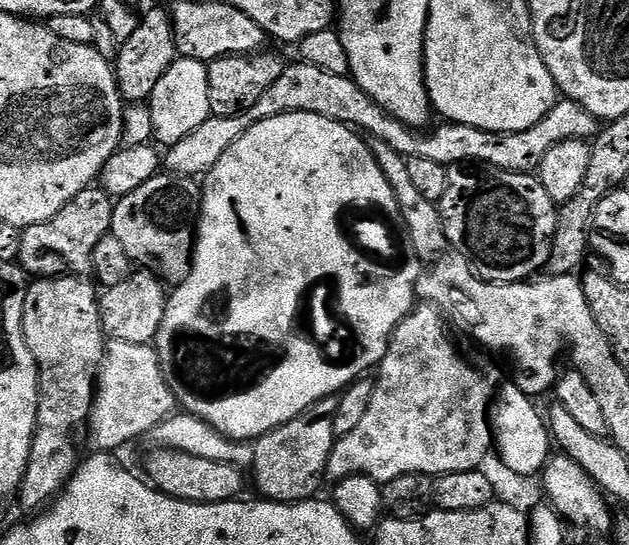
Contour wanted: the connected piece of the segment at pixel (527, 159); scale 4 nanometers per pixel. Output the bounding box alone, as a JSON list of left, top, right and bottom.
[164,61,600,179]

